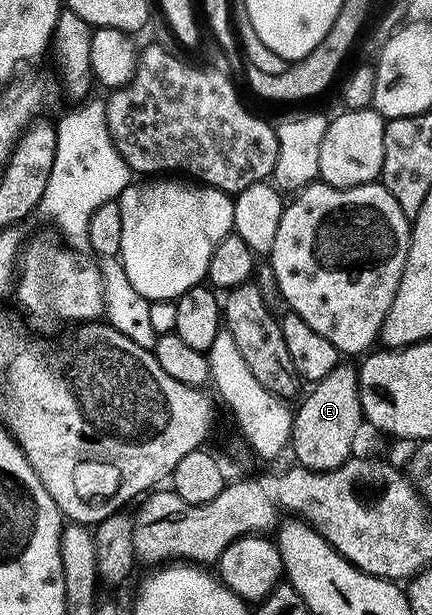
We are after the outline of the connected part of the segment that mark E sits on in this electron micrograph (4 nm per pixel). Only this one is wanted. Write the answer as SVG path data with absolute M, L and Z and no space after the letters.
M354 363L336 364L325 378L310 385L311 393L294 409L290 451L295 451L298 467L311 472L332 472L347 460L352 459L355 439L359 436L359 427L365 421L359 397L359 370Z

